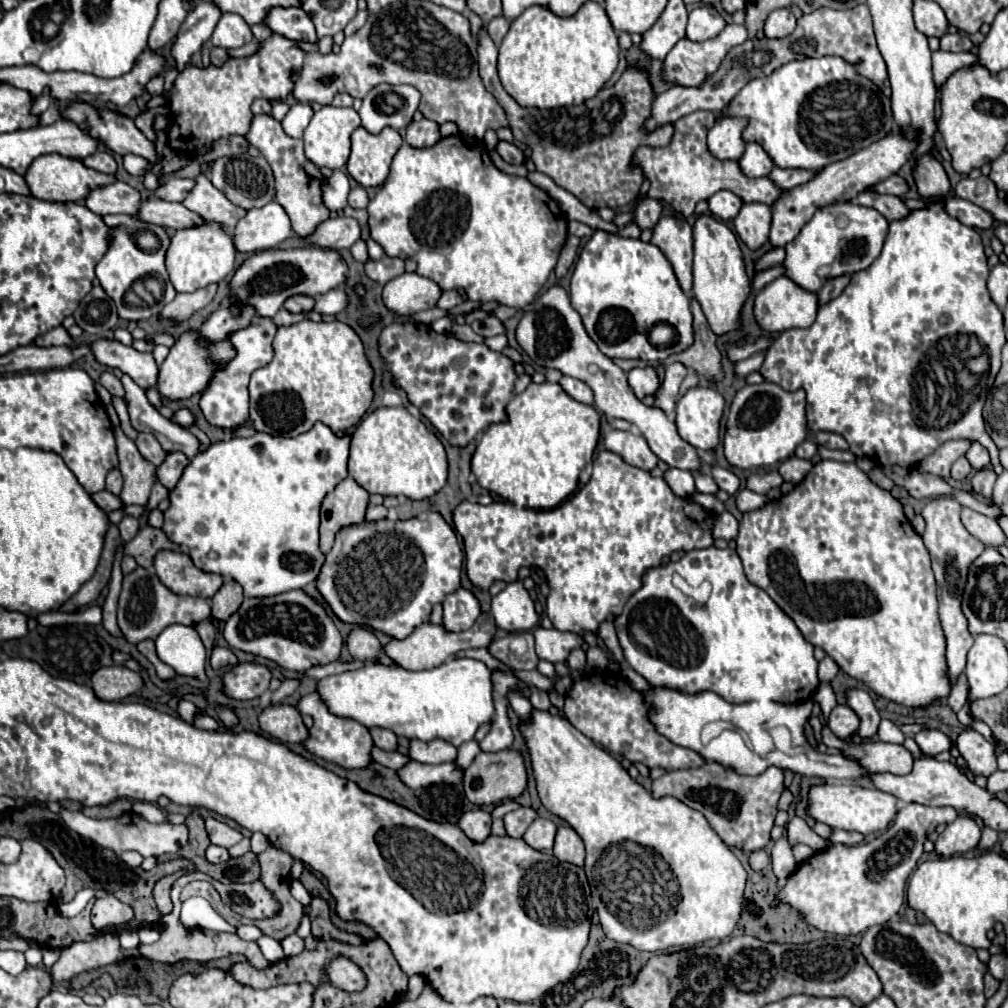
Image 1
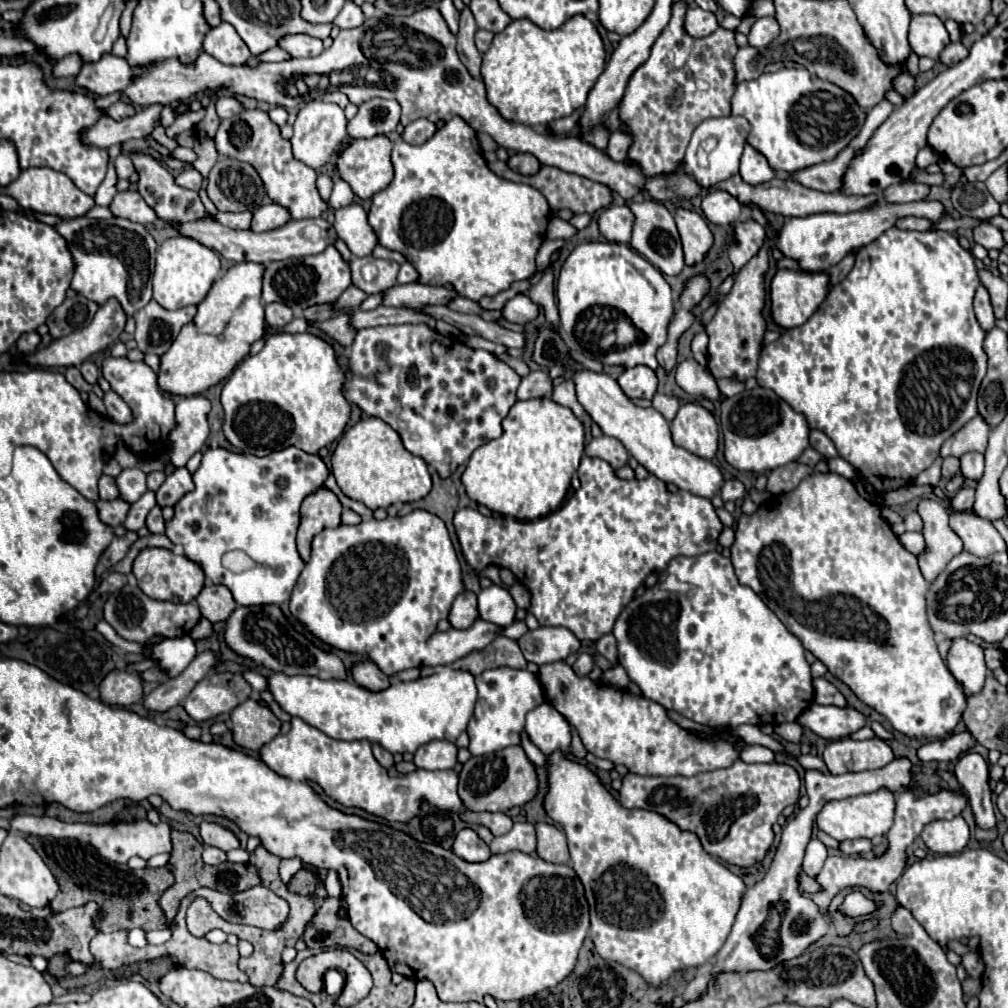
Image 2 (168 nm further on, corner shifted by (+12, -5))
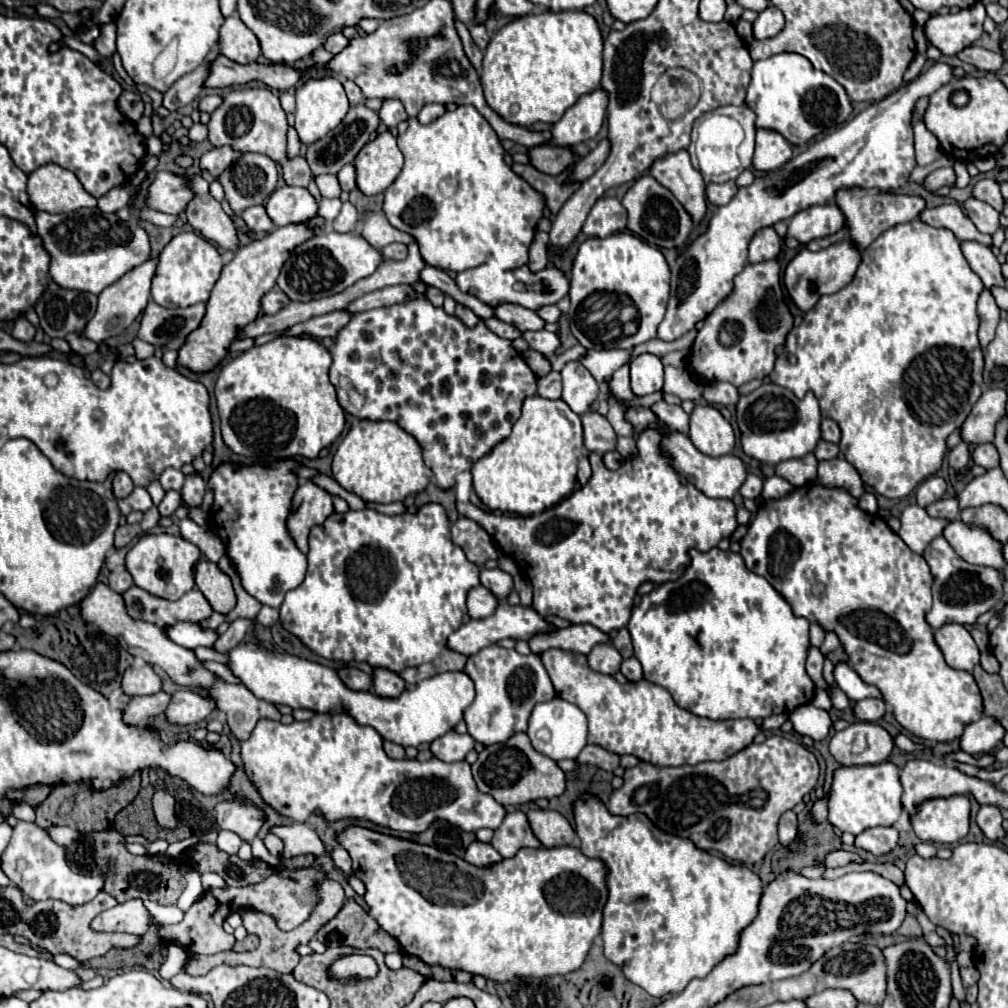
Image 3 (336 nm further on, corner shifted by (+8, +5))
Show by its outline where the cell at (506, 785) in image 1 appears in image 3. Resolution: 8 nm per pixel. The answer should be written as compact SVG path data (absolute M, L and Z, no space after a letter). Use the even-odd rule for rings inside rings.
M516 734L504 744L486 746L478 754L476 764L472 764L472 774L480 792L494 796L494 800L500 802L502 806L528 804L538 798L550 800L562 796L566 790L566 774L560 770L560 766L554 760L540 756L532 748L526 734Z

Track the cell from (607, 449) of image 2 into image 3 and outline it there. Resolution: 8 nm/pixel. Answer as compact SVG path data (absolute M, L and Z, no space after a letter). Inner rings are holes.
M586 412L580 418L584 426L584 446L590 452L610 452L616 448L616 432L602 414Z

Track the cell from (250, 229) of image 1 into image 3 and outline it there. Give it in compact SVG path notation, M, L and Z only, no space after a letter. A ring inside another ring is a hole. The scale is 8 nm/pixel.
M282 186L272 192L266 202L266 212L276 226L286 226L300 220L310 220L318 214L318 202L300 186Z

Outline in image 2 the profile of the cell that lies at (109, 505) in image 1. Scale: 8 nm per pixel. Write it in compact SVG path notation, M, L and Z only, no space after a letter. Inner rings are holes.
M116 498L116 500L98 500L96 502L96 508L98 508L98 516L104 524L108 526L118 526L118 524L124 524L126 520L126 514L130 510L130 504Z

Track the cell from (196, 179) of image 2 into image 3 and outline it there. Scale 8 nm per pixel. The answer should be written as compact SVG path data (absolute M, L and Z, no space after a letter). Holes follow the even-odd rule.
M222 146L222 148L212 148L200 158L200 168L210 172L212 176L220 176L230 164L234 164L240 158L240 152L234 150L232 146Z

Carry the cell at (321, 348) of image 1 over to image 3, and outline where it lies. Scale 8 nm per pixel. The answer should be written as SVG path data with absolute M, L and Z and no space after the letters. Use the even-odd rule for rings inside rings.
M276 338L272 342L266 342L262 346L250 348L246 352L242 352L240 356L236 356L234 360L230 360L226 366L222 366L220 376L216 380L216 388L214 388L214 396L218 402L218 412L220 412L220 422L222 422L222 440L224 444L238 456L244 458L252 458L256 462L266 462L266 460L284 460L284 458L316 458L320 454L322 448L330 446L344 430L344 410L340 408L338 400L336 400L336 390L332 388L330 380L328 380L328 368L332 364L332 356L330 352L318 344L312 338Z

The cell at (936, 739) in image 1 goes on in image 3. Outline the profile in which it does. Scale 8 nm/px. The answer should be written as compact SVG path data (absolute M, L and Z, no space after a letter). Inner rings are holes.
M982 716L978 722L972 722L966 726L966 730L960 738L960 748L972 756L992 754L996 750L996 746L1002 742L1004 734L1006 734L1006 730L996 718Z

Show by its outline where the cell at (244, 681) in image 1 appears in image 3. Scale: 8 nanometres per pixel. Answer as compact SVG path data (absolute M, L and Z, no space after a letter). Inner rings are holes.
M180 690L170 696L170 704L164 710L164 718L168 724L196 724L208 718L208 714L214 710L210 696L200 696L196 690Z

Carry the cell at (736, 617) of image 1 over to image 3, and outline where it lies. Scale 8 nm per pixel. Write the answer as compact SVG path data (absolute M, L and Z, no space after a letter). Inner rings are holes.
M712 548L710 552L692 550L690 556L692 556L692 564L688 566L688 570L684 572L684 576L680 580L656 586L650 594L642 596L640 606L636 606L632 610L632 618L628 622L628 630L630 630L632 642L634 642L634 654L636 654L638 662L644 668L644 678L648 682L654 682L654 684L666 688L680 708L684 708L684 710L688 710L688 712L692 712L696 716L710 718L710 720L756 718L756 716L766 718L766 716L772 716L772 714L790 714L794 708L798 708L802 704L808 704L812 700L812 696L814 696L814 682L810 680L810 676L806 674L806 668L804 668L808 646L810 646L810 642L808 642L808 626L810 626L810 622L806 618L802 618L802 616L794 616L792 606L784 600L784 596L780 592L776 592L772 588L772 584L764 576L758 576L752 570L748 570L740 554L730 552L730 550L724 552L724 550Z

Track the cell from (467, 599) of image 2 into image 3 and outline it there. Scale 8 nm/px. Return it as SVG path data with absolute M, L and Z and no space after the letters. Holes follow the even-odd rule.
M476 586L472 588L472 592L468 592L468 614L472 618L486 618L494 614L496 608L498 608L498 598L488 588Z

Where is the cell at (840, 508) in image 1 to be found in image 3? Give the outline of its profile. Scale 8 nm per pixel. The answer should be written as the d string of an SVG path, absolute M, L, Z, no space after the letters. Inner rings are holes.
M808 484L784 498L766 500L748 524L748 534L740 546L746 566L764 576L790 602L794 614L810 622L820 622L824 630L838 634L860 678L882 692L884 700L892 704L894 718L902 728L924 740L952 742L960 740L970 722L982 718L984 706L974 676L946 664L940 648L936 648L932 628L928 628L924 620L932 606L932 574L928 564L924 564L924 558L914 554L878 514L862 512L858 500L846 490Z

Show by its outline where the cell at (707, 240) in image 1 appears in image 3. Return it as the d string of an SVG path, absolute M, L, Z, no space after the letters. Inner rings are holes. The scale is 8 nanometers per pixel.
M686 150L670 152L650 166L650 174L664 184L678 200L684 204L694 222L700 222L706 214L706 196L702 174L692 168L690 156Z

